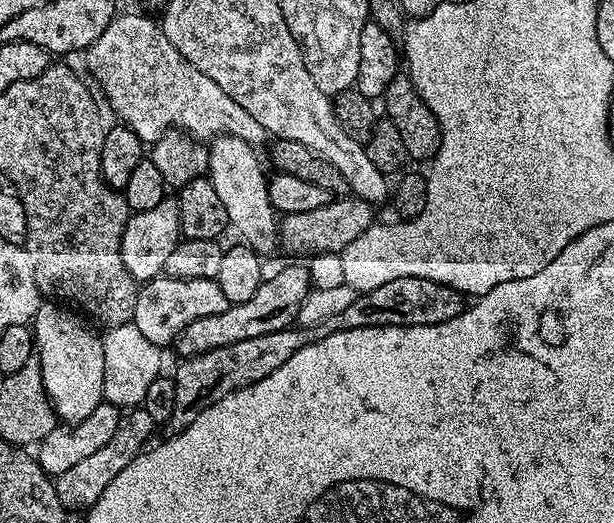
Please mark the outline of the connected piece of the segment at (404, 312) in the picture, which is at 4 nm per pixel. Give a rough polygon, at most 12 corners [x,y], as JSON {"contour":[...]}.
{"contour":[[393,279],[346,311],[185,357],[174,372],[181,433],[242,387],[338,329],[437,325],[465,294]]}

